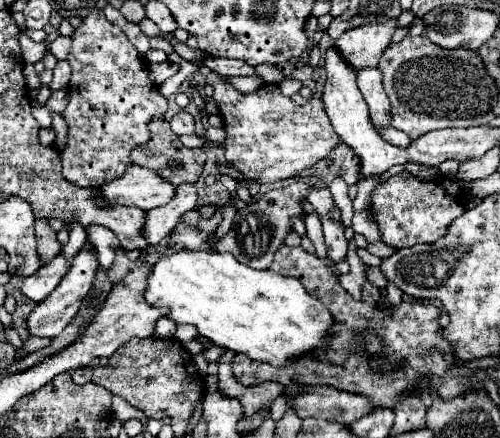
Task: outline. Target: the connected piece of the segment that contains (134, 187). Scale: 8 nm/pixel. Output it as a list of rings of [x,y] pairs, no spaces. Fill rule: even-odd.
[[[131,165],[121,179],[101,185],[103,197],[121,205],[135,205],[143,211],[165,205],[175,197],[177,187],[169,181],[163,181],[153,169]]]

